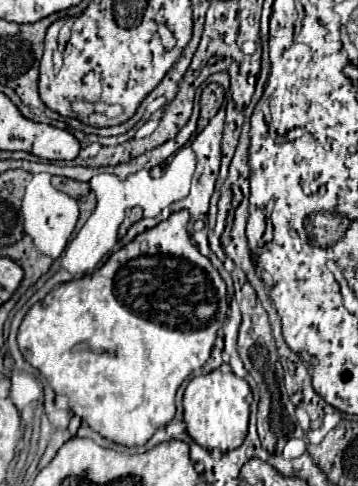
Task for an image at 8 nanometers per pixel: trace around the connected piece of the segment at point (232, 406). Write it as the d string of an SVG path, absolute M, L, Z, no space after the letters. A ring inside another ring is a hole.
M214 370L204 376L196 376L188 382L184 392L184 424L190 438L206 450L234 450L238 448L248 432L252 392L246 380L238 378L230 370Z

